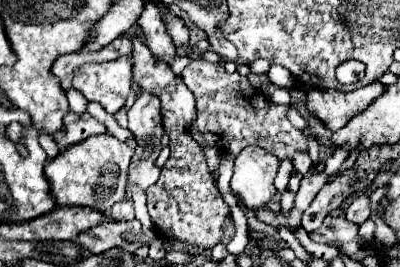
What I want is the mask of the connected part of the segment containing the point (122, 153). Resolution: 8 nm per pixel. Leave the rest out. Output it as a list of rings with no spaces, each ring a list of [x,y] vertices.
[[[99,134],[69,146],[45,166],[45,176],[51,186],[51,196],[57,206],[89,206],[101,214],[109,212],[115,202],[125,200],[127,172],[131,156],[137,148],[133,138],[119,142],[115,136]]]

